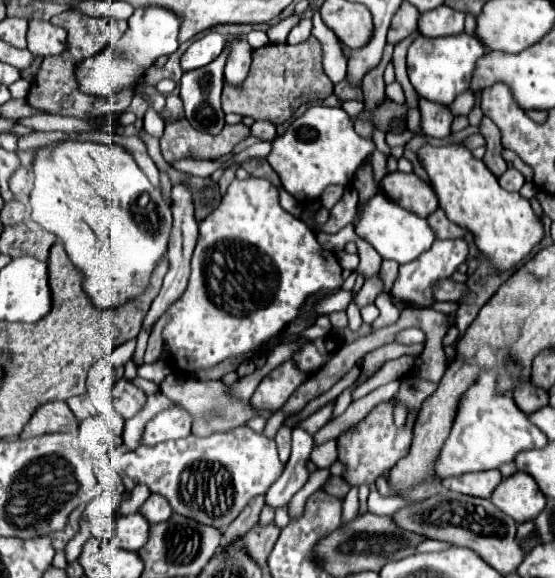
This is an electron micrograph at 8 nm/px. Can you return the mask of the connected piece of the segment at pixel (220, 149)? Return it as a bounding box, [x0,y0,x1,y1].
[160,118,250,162]

